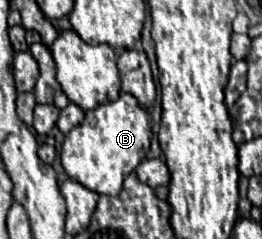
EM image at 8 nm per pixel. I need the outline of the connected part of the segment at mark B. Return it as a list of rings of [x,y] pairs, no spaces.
[[[120,92],[118,100],[88,110],[84,122],[80,122],[72,132],[66,134],[60,161],[72,180],[98,194],[116,196],[122,188],[124,178],[146,158],[150,150],[150,138],[152,130],[146,108],[142,108],[132,94]]]

